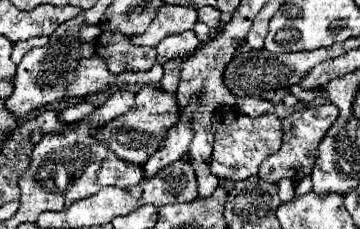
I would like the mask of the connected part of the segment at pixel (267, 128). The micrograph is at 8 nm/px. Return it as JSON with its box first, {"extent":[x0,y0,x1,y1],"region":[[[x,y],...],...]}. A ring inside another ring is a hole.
{"extent":[211,112,283,182],"region":[[[237,112],[237,116],[229,116],[229,114],[221,114],[217,118],[213,116],[213,136],[215,136],[215,144],[213,144],[211,172],[221,180],[237,182],[237,180],[255,176],[259,164],[267,156],[279,150],[283,130],[281,130],[281,120],[275,114],[263,114],[257,118],[249,118]]]}

